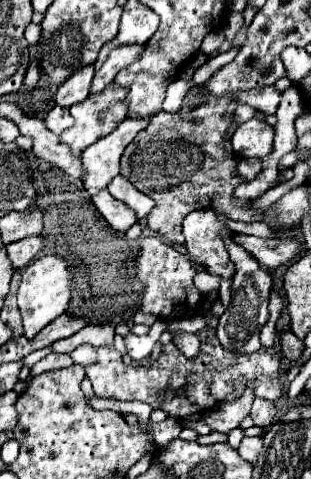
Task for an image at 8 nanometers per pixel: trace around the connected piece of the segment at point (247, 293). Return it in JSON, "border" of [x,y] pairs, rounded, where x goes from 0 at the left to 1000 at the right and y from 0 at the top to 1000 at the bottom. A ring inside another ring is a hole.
{"border":[[[717,486],[711,491],[723,503],[723,520],[743,537],[743,545],[756,549],[756,578],[749,578],[749,620],[736,641],[723,645],[723,653],[704,662],[704,678],[698,678],[698,708],[717,720],[717,729],[743,729],[749,737],[820,737],[833,733],[846,720],[833,712],[833,691],[839,683],[859,674],[865,666],[865,608],[871,608],[871,574],[852,570],[846,562],[820,557],[788,557],[794,532],[781,524],[775,511],[762,511],[743,499],[743,486]]]}

